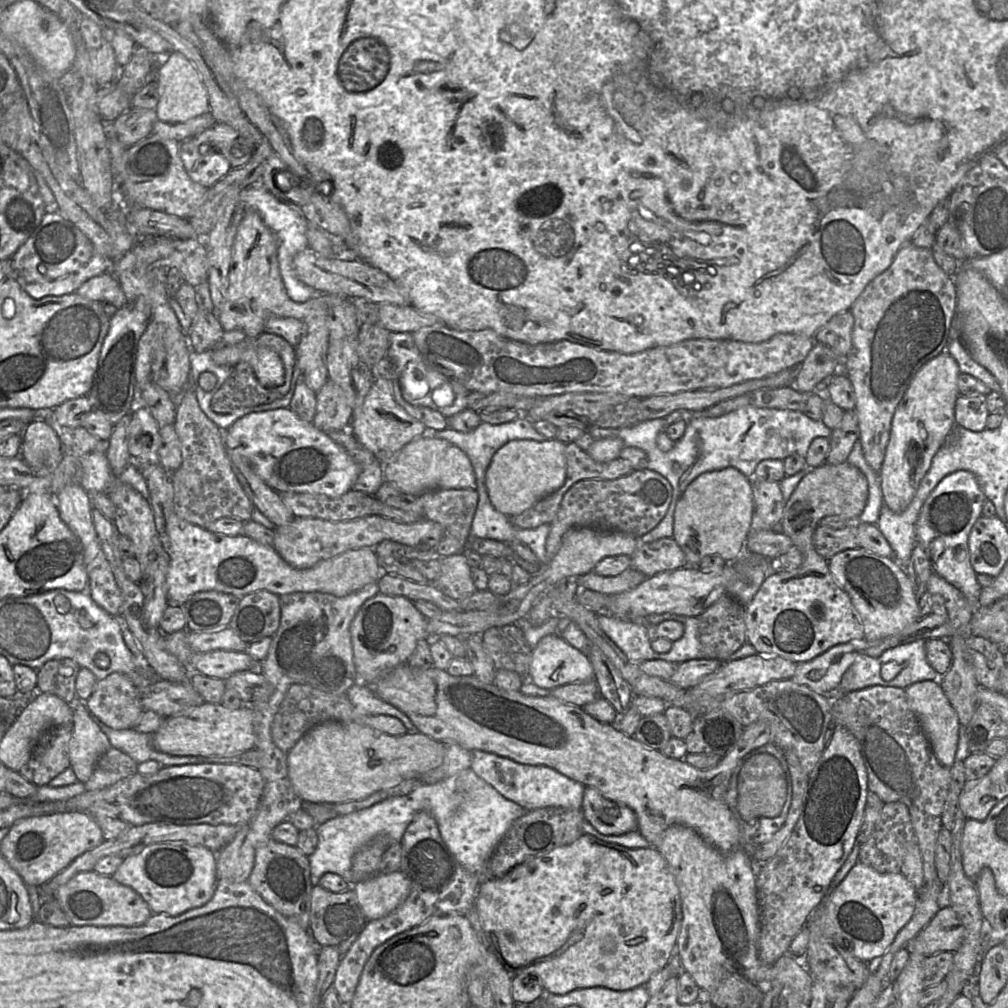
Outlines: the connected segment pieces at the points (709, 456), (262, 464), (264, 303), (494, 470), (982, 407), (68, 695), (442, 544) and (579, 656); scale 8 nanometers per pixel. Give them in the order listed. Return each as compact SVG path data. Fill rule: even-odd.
M744 406L720 417L687 416L684 435L668 452L661 451L656 441L657 435L665 428L665 419L657 418L624 428L589 429L594 440L619 437L623 440L625 447L637 447L644 450L648 456L647 469L664 476L672 487L671 501L664 518L651 531L641 536L638 544L672 537L676 503L687 486L700 474L734 467L751 480L760 461L783 460L793 454L805 457L814 438L830 438L832 432L823 420L813 420L800 411L754 406Z
M289 407L249 413L234 422L224 432L224 444L230 455L246 458L254 472L278 493L325 494L339 497L356 482L360 465L341 445L301 420Z
M255 211L245 212L234 239L228 274L228 286L222 304L215 308L216 316L225 331L242 330L248 338L259 337L265 332L265 324L270 316L306 320L315 315L327 314L341 299L347 298L328 293L317 294L304 303L292 301L285 289L278 263L278 239Z
M530 439L512 440L500 447L493 455L485 475L488 496L494 508L506 516L521 514L534 506L542 498L560 489L566 479L565 444L557 439L534 441Z
M985 394L959 395L954 409L955 425L975 432L986 428L989 415Z
M70 658L47 661L38 670L37 693L54 694L67 703L76 697L76 679L80 665Z
M435 489L418 495L422 503L422 517L440 524L444 536L435 547L438 557L462 554L465 550L476 508L478 506L478 492L476 489Z
M555 634L541 638L532 650L529 681L540 688L553 690L594 678L587 653L580 652Z

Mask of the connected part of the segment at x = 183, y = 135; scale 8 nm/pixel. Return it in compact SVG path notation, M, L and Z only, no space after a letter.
M211 112L192 118L186 122L167 123L157 120L152 128L152 134L161 138L178 142L190 139L216 124Z

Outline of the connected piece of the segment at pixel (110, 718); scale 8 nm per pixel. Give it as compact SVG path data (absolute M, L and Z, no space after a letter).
M119 672L97 680L92 695L85 703L92 716L115 730L133 729L144 711L140 703L140 689Z

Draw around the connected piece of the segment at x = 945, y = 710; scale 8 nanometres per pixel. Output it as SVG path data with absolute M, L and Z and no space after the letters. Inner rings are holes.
M921 681L905 689L907 703L917 717L938 761L950 768L955 762L960 722L938 681Z

